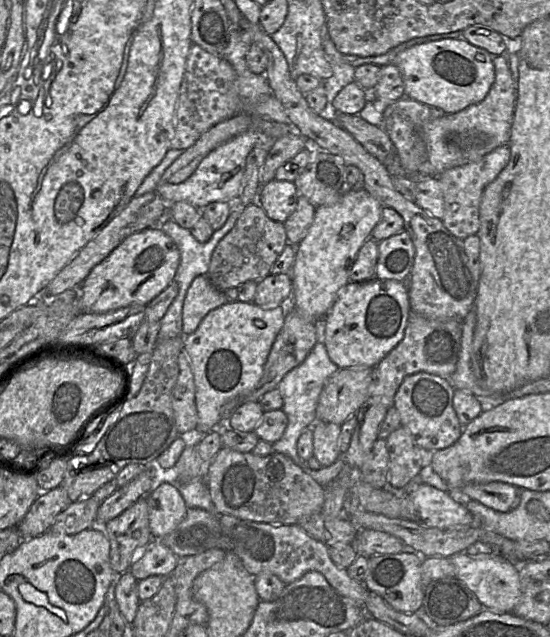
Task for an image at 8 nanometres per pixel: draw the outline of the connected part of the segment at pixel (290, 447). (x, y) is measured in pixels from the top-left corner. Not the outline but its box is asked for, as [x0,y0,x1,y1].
[272,342,345,489]

